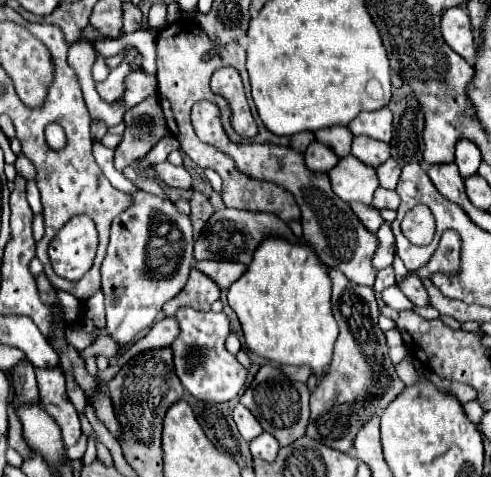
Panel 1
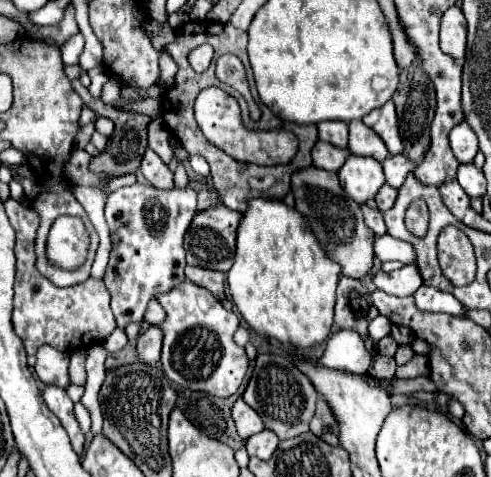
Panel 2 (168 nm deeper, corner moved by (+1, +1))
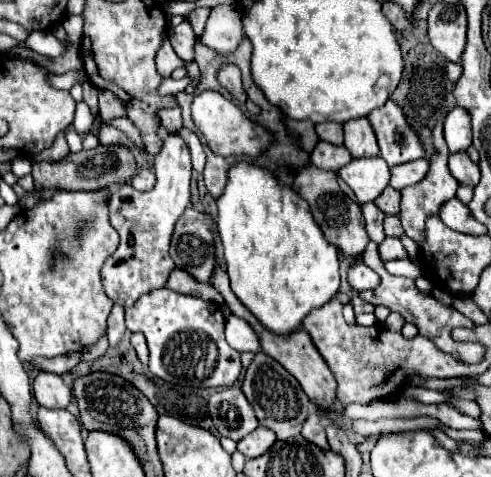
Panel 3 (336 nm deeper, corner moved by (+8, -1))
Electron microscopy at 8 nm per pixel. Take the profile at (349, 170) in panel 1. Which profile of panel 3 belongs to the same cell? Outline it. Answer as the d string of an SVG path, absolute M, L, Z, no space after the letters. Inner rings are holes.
M354 158L340 168L340 178L352 188L360 204L374 202L390 184L390 168L378 158Z

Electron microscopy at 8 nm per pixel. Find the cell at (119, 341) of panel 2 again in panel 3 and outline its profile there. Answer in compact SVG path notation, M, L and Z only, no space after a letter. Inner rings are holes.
M114 306L112 308L112 314L108 316L108 340L110 340L110 346L116 346L124 332L126 332L126 326L124 326L124 308L122 306Z

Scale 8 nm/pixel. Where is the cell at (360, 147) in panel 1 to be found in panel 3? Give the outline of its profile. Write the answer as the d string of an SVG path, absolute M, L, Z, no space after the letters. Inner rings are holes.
M356 118L344 124L344 146L352 152L354 158L378 156L376 136L368 118Z

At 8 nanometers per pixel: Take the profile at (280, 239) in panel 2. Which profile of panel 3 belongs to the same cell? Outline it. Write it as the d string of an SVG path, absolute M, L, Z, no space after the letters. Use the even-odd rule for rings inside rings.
M248 162L232 164L216 208L232 292L266 328L290 334L302 326L308 312L324 306L338 292L336 246L324 238L308 202L290 186L282 186L274 172Z

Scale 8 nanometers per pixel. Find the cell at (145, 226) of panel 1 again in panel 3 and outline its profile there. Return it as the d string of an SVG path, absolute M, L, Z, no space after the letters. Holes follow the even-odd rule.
M178 132L164 140L160 158L156 160L156 186L148 192L138 192L130 184L122 184L110 198L110 222L120 234L120 246L102 266L102 282L106 294L124 308L132 306L144 292L162 288L174 264L168 254L172 228L178 216L190 204L190 150Z

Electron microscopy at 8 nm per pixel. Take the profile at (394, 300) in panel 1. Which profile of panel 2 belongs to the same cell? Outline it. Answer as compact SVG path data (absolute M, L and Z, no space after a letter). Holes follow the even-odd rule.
M421 286L415 292L413 298L415 298L415 304L417 304L419 310L425 310L425 312L447 312L447 314L453 314L453 316L467 318L465 306L457 298L453 298L451 294L435 292L429 286Z

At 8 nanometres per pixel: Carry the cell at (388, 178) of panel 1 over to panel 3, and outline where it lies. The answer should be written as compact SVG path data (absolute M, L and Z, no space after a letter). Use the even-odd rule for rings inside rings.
M422 158L422 160L416 160L416 162L408 162L408 164L400 164L396 168L390 168L390 172L392 172L390 186L396 188L396 190L404 190L406 186L418 184L420 180L424 180L428 168L430 168L430 160L428 158Z

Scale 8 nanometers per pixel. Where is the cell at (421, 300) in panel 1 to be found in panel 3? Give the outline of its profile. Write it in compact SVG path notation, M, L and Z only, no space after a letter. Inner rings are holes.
M354 262L350 268L348 268L348 276L346 276L348 284L362 292L362 290L372 290L376 288L376 284L380 284L380 276L376 276L376 272L372 272L372 268L368 268L364 262Z

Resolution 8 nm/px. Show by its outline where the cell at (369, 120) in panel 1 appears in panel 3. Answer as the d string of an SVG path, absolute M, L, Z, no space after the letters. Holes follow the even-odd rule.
M388 100L384 108L370 112L368 120L376 132L380 156L388 166L398 166L426 156L418 132L412 130L402 108L394 100Z

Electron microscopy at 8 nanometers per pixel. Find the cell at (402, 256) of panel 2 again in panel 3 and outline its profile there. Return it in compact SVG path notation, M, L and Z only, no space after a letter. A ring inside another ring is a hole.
M386 236L386 240L380 244L378 250L380 250L380 258L382 258L384 262L396 260L396 258L404 258L404 256L406 256L402 242L400 242L398 238L394 238L394 236Z

